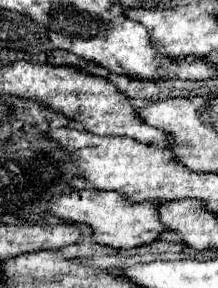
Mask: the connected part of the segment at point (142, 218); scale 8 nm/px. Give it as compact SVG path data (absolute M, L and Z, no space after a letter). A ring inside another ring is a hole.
M81 189L67 195L57 195L57 199L49 199L49 213L53 217L61 217L73 223L87 223L93 229L93 243L113 247L113 249L131 249L155 241L165 231L165 227L157 219L159 213L157 209L159 209L157 203L129 203L123 195L115 191L97 191L97 189Z

